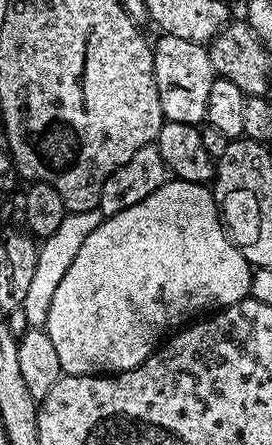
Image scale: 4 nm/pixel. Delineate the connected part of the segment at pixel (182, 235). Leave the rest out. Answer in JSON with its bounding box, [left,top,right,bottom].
[45,179,252,375]

